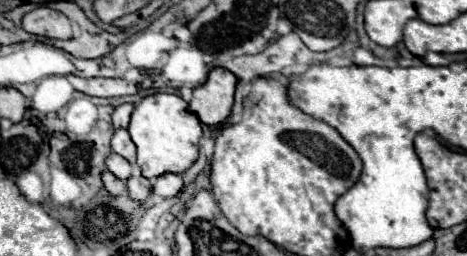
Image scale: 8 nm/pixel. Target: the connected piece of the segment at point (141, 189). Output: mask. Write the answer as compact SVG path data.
M132 176L132 178L128 178L126 184L128 184L130 198L134 198L134 200L146 200L152 192L152 184L144 176Z

